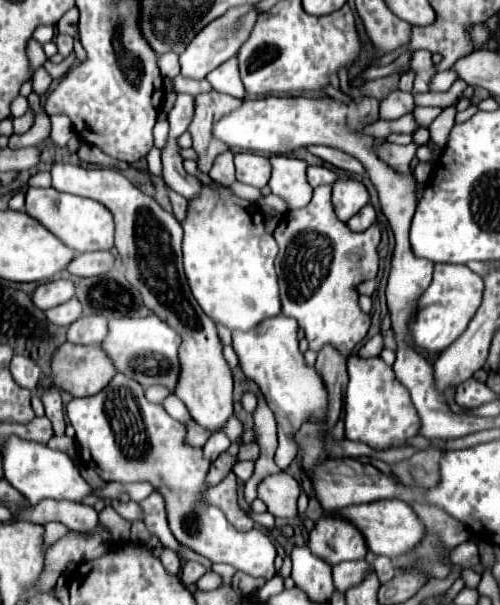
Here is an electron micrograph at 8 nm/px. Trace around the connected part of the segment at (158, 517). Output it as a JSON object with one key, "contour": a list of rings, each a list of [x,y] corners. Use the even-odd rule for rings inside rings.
{"contour":[[[153,491],[147,499],[143,499],[139,503],[139,507],[143,511],[143,523],[147,525],[149,533],[155,535],[165,547],[169,547],[173,551],[179,551],[181,543],[173,537],[173,533],[169,531],[169,525],[167,525],[163,495],[159,491]]]}

